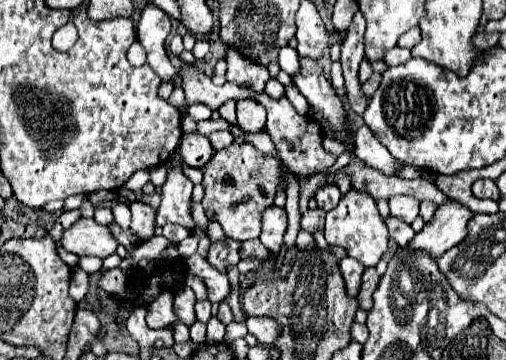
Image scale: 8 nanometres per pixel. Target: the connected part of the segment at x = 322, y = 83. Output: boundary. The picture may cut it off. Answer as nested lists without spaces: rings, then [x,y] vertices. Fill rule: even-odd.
[[[301,59],[301,73],[295,75],[293,81],[297,89],[301,91],[301,95],[305,95],[305,99],[309,101],[313,111],[323,115],[323,119],[327,121],[327,127],[331,127],[335,137],[355,155],[355,143],[351,143],[353,137],[347,131],[345,109],[343,109],[341,97],[333,89],[331,81],[325,79],[319,63],[311,59]]]

